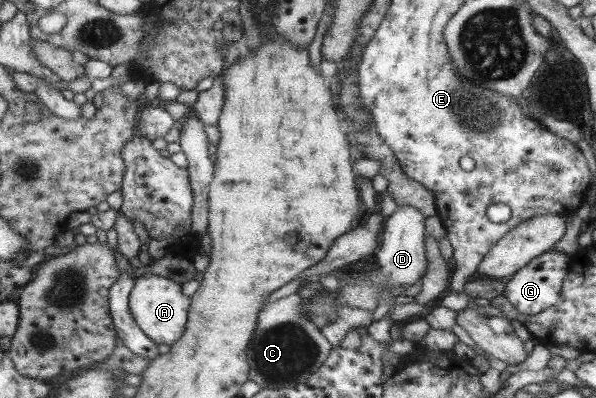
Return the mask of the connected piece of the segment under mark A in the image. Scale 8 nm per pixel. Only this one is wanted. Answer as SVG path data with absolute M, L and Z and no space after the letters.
M146 274L135 278L130 296L130 311L140 330L158 344L170 347L183 336L187 326L188 298L180 292L180 286L168 278Z

